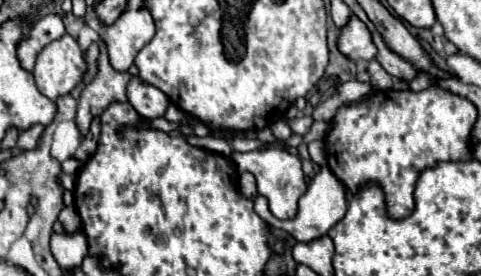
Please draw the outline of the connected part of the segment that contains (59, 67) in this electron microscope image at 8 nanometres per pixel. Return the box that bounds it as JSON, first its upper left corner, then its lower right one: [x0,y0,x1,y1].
[32,35,84,101]

